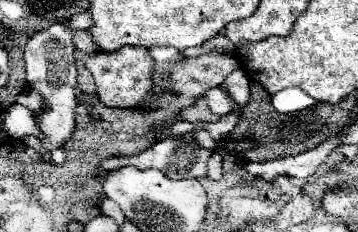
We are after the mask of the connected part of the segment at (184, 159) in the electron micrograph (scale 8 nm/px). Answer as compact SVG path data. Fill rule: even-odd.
M191 134L179 138L165 138L155 142L151 148L129 158L109 158L101 168L125 168L135 166L137 170L155 168L173 180L201 178L207 172L207 160L211 152L201 148Z

